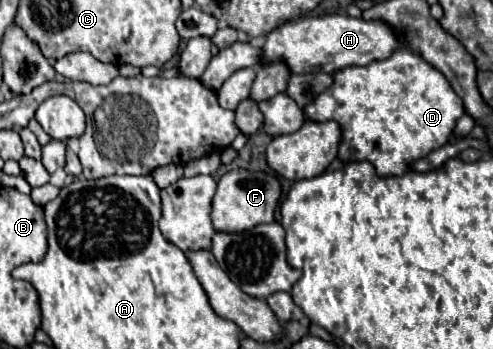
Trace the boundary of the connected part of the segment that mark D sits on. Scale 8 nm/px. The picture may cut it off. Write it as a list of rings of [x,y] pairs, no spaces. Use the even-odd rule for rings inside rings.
[[[406,47],[396,49],[392,57],[384,61],[372,61],[364,67],[346,67],[336,71],[334,85],[324,91],[324,95],[318,95],[316,103],[308,105],[304,111],[312,121],[338,121],[342,127],[338,159],[344,163],[370,161],[378,175],[404,175],[412,161],[422,159],[430,151],[442,147],[454,131],[456,121],[464,115],[462,99],[454,93],[448,79],[418,53]]]

